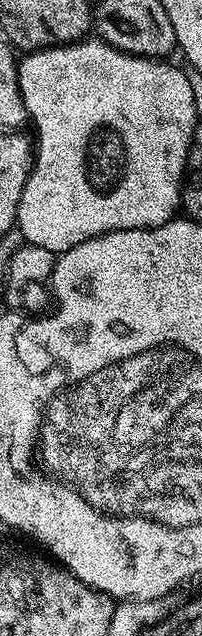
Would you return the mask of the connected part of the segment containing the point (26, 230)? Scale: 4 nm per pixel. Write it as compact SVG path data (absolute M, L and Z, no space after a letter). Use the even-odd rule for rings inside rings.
M83 39L73 41L71 45L52 45L49 49L36 49L25 54L26 58L18 61L18 86L20 95L24 99L24 107L29 124L34 124L33 136L36 138L36 152L34 154L34 167L30 170L30 178L24 187L24 195L18 202L17 229L22 232L22 240L25 244L45 247L55 255L61 255L76 247L80 243L92 240L93 237L103 237L106 233L118 233L121 229L155 229L171 220L179 212L180 202L174 197L174 193L162 193L158 185L166 185L170 177L162 177L162 161L142 161L142 153L158 153L158 133L162 129L154 129L146 117L150 117L150 109L154 109L154 117L158 117L158 97L162 93L170 93L170 73L166 73L167 62L162 59L151 59L148 57L133 57L130 53L120 51L112 47L107 41L101 39Z

